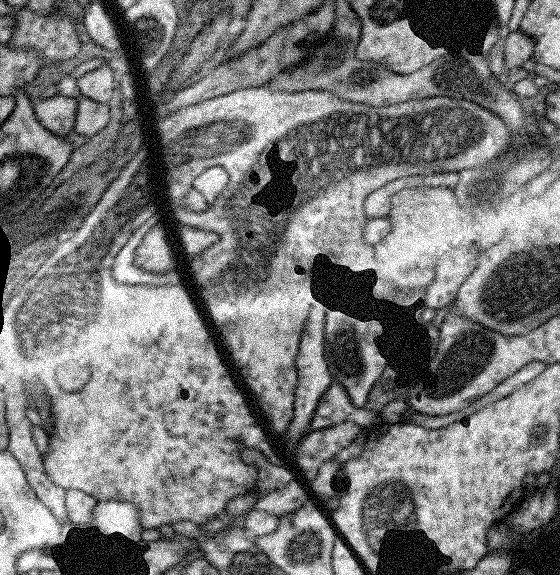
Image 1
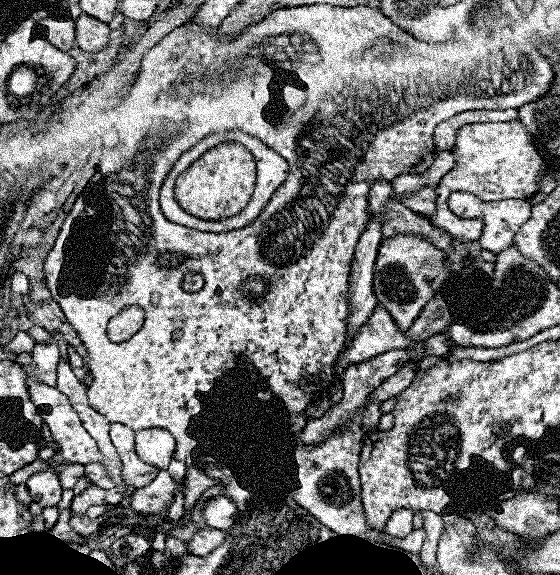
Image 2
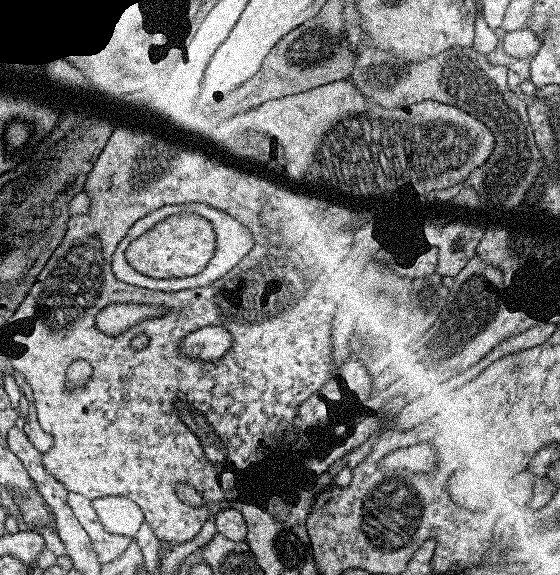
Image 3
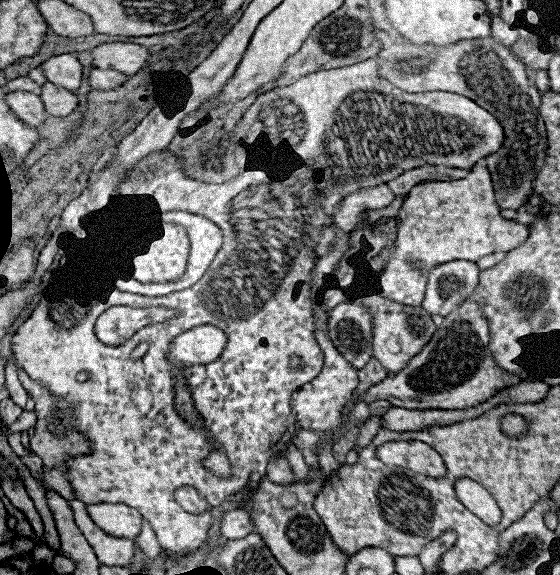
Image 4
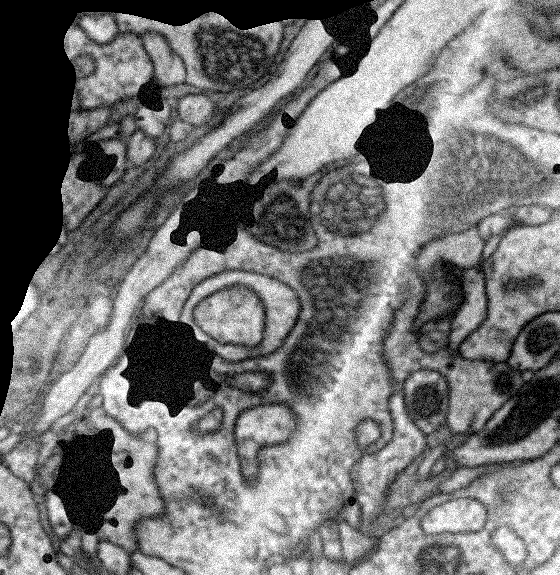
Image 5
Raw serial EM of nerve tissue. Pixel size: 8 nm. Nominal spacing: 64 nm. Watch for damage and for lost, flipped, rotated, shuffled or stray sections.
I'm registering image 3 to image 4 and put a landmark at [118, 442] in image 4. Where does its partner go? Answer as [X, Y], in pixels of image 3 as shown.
[115, 436]

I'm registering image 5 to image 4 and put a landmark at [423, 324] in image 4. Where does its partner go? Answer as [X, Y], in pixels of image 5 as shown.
[507, 380]

